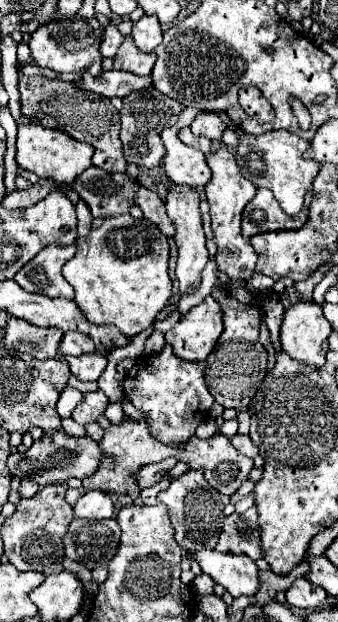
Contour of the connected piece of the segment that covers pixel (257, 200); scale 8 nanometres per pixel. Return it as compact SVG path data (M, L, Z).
M258 188L256 196L246 204L242 212L242 236L248 240L256 234L264 234L272 230L296 230L304 226L308 218L310 200L312 200L312 194L308 192L304 200L304 208L296 216L288 216L280 208L274 194L268 192L268 188Z

